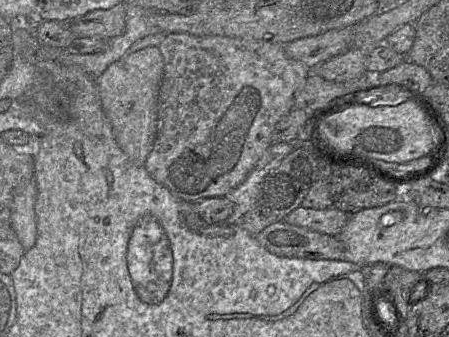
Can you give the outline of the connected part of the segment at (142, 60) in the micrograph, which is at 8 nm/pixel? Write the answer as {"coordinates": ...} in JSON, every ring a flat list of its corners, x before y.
{"coordinates":[[146,47,111,64,94,81,116,142,130,161,144,166,157,133,158,94,164,61,158,47]]}

